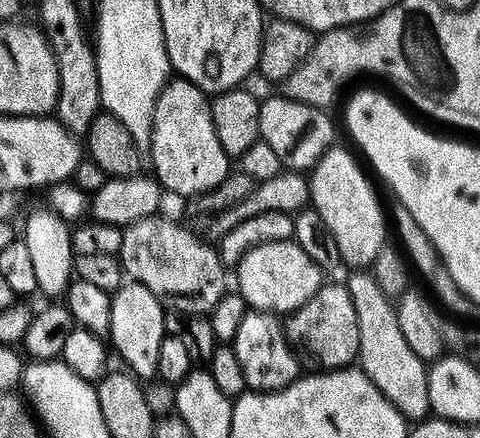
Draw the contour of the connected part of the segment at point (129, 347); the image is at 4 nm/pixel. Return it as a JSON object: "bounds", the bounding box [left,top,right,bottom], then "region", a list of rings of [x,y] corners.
{"bounds":[106,282,166,382],"region":[[[135,282],[121,284],[118,291],[111,293],[111,298],[110,330],[106,334],[107,339],[115,355],[117,352],[124,359],[123,367],[133,376],[147,382],[156,376],[158,370],[158,350],[166,334],[166,309],[158,297],[150,294],[150,290],[146,290],[146,286]]]}

